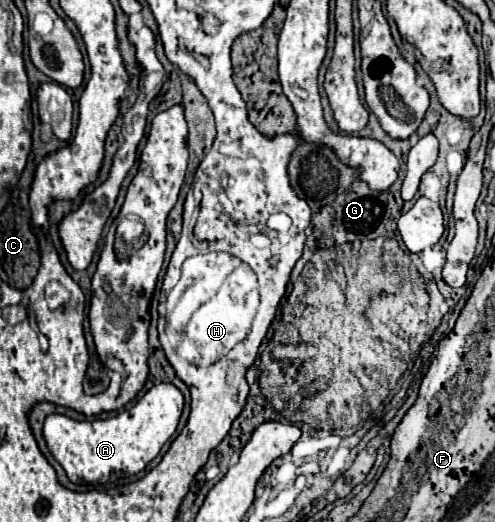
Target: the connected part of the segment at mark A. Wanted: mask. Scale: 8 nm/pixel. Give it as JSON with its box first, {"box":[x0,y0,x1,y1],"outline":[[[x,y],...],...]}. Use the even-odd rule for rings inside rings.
{"box":[43,384,183,485],"outline":[[[157,384],[139,402],[141,414],[129,408],[117,416],[91,422],[77,422],[59,414],[45,418],[43,436],[47,440],[47,448],[73,484],[83,480],[93,485],[105,485],[115,481],[115,472],[137,474],[159,454],[161,446],[171,438],[179,424],[183,394],[173,384]]]}

